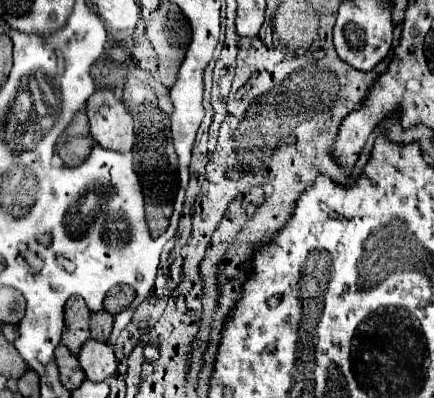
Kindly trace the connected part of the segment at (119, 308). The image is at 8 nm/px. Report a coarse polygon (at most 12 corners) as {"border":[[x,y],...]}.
{"border":[[117,286],[105,296],[105,310],[115,316],[135,300],[131,286]]}

